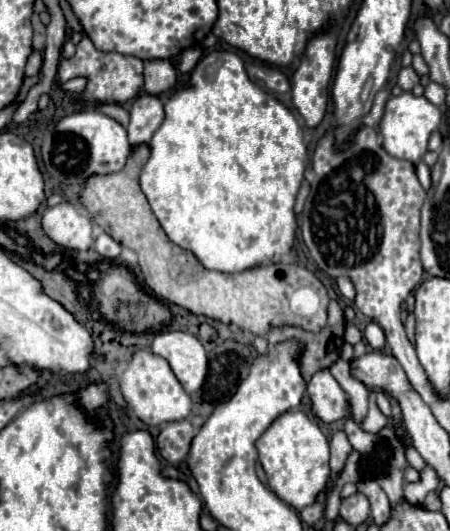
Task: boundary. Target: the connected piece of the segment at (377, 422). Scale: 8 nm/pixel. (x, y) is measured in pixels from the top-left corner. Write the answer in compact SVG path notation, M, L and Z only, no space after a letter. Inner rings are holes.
M371 389L368 396L368 413L362 428L366 432L377 434L382 428L389 427L395 433L392 417L385 416L376 403L376 389Z

